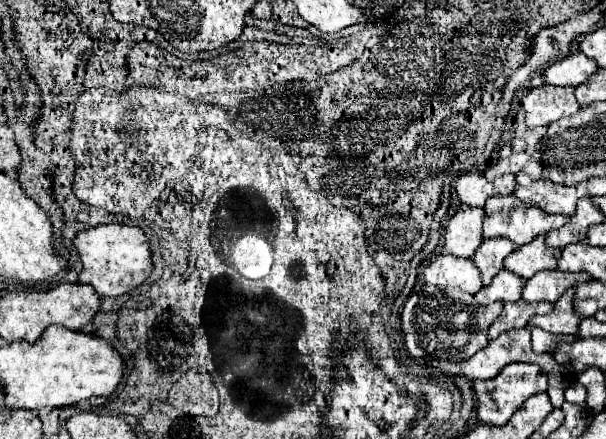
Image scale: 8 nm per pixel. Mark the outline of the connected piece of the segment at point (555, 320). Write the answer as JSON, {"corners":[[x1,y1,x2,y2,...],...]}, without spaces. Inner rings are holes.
{"corners":[[572,289,564,291,564,295,554,303,554,311,548,315,532,317,528,321,528,327,540,327,556,335,576,335,580,317,572,311,572,297,574,297]]}

